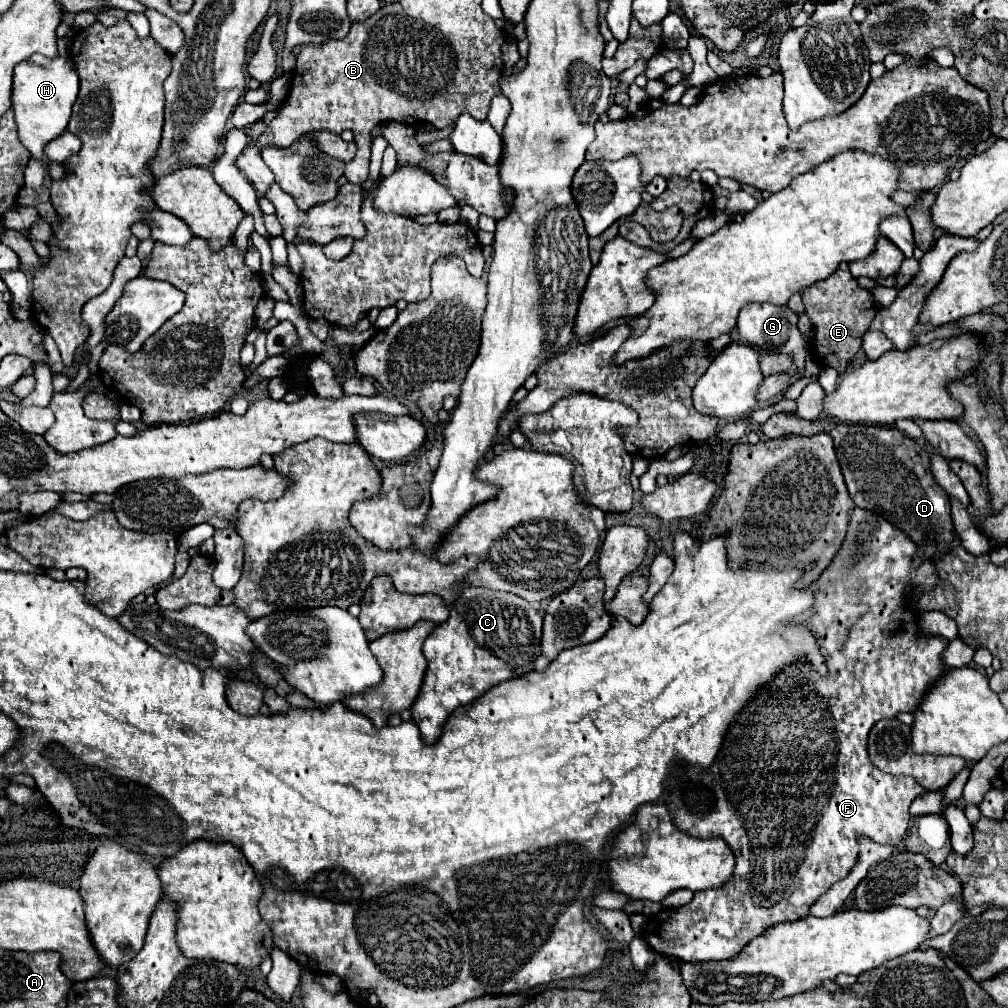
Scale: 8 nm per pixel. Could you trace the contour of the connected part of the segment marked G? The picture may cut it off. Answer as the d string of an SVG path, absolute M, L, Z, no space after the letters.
M749 304L739 312L737 332L749 346L773 350L773 352L779 352L779 354L787 354L787 356L793 358L793 364L797 368L801 368L805 364L805 356L807 356L807 342L805 340L795 340L795 324L797 324L797 314L791 312L787 306Z

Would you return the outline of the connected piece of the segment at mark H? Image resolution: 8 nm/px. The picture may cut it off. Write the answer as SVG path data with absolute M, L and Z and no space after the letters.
M33 54L29 60L15 66L11 108L15 114L19 140L31 152L31 158L43 160L43 148L67 130L71 108L77 100L77 94L79 76L69 58L55 56L53 60L49 60L41 54Z

